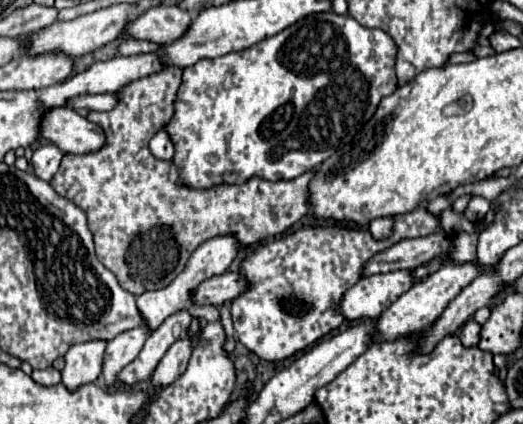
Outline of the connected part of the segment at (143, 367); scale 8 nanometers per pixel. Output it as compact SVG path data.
M181 311L181 313L175 313L171 315L169 319L163 321L163 325L153 331L141 353L137 355L137 359L133 363L129 363L121 373L119 373L119 381L127 383L127 385L135 385L139 381L147 381L155 367L159 365L161 357L167 353L167 349L177 341L177 339L183 339L183 337L189 337L189 329L191 329L191 315L187 311Z

